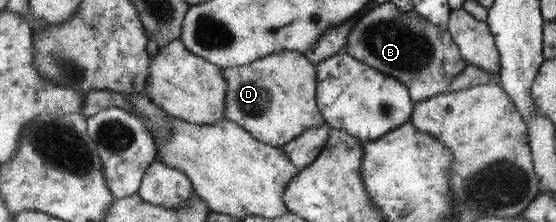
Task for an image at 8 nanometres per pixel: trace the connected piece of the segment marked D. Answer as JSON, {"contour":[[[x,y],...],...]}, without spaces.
{"contour":[[[286,50],[270,54],[265,58],[254,61],[245,67],[225,69],[225,80],[228,82],[228,100],[225,107],[225,119],[240,125],[263,144],[282,148],[293,139],[297,139],[304,132],[322,127],[325,118],[317,104],[317,75],[314,66],[305,55]]]}

